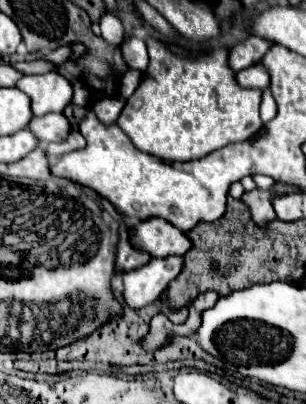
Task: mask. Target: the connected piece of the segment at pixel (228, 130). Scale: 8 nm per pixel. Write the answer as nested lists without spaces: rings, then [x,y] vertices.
[[[154,37],[146,41],[150,53],[150,65],[144,73],[140,87],[126,99],[126,105],[118,117],[120,129],[130,137],[138,151],[160,157],[164,161],[190,161],[202,159],[208,153],[226,147],[230,143],[244,141],[252,137],[258,129],[262,129],[262,121],[258,115],[260,107],[260,91],[258,89],[242,89],[234,79],[234,71],[228,67],[228,51],[224,47],[212,47],[204,55],[204,59],[184,59],[168,51],[168,47]]]

